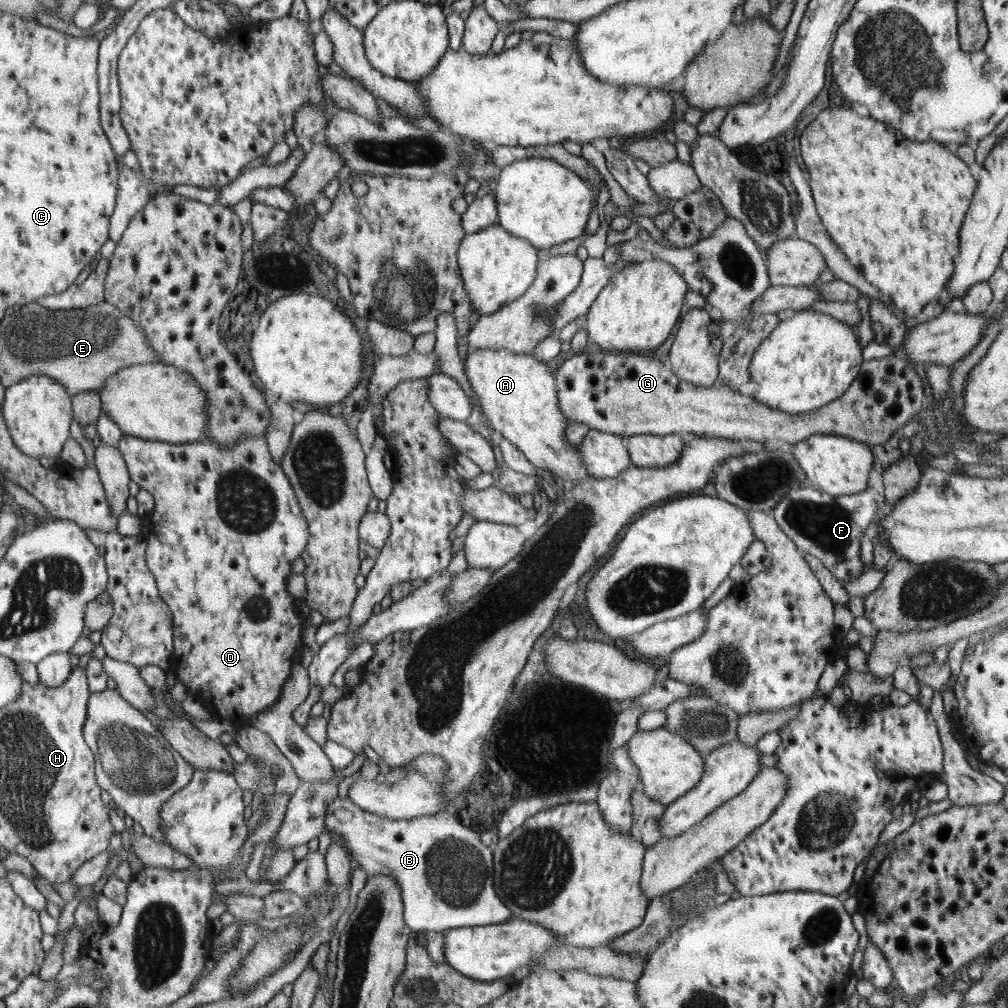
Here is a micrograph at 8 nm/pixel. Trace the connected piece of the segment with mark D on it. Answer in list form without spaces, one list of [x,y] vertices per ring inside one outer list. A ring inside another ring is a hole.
[[[122,434],[117,449],[123,454],[130,471],[131,480],[141,488],[152,494],[155,505],[151,511],[152,516],[146,522],[146,532],[154,532],[155,539],[150,539],[146,561],[147,566],[155,575],[158,583],[159,595],[167,603],[174,614],[175,637],[174,656],[171,658],[170,672],[176,676],[176,681],[182,682],[189,693],[198,697],[210,710],[214,710],[216,718],[228,720],[242,720],[242,718],[255,717],[259,712],[266,711],[275,704],[281,696],[283,687],[288,681],[292,666],[298,665],[301,660],[300,646],[302,646],[302,618],[294,608],[294,598],[288,594],[286,578],[290,574],[290,562],[294,562],[307,548],[310,540],[310,527],[306,515],[299,505],[295,489],[291,485],[283,467],[273,458],[268,448],[267,438],[243,438],[236,445],[224,446],[210,441],[196,443],[165,443],[151,439],[139,439],[135,435]]]

